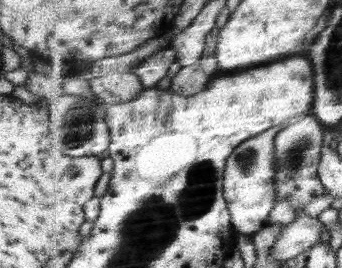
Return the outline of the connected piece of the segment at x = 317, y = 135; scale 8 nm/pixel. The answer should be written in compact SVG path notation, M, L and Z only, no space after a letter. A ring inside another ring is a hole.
M315 114L304 116L283 126L276 136L276 183L278 202L292 200L298 211L309 206L316 198L325 196L326 186L320 177L325 148L325 128Z

